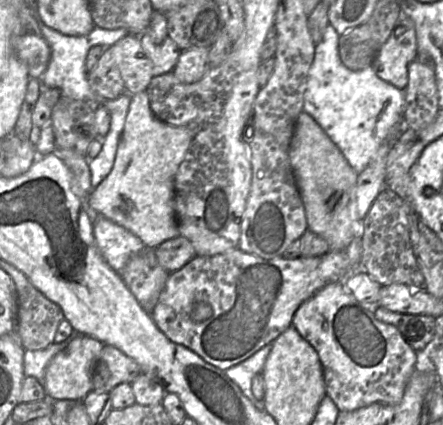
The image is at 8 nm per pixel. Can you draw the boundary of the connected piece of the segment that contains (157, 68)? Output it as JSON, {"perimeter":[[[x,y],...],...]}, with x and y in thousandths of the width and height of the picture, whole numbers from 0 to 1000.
{"perimeter":[[[330,71],[314,85],[314,96],[343,146],[345,181],[388,167],[409,118],[384,87],[377,85],[366,101],[350,104]]]}

